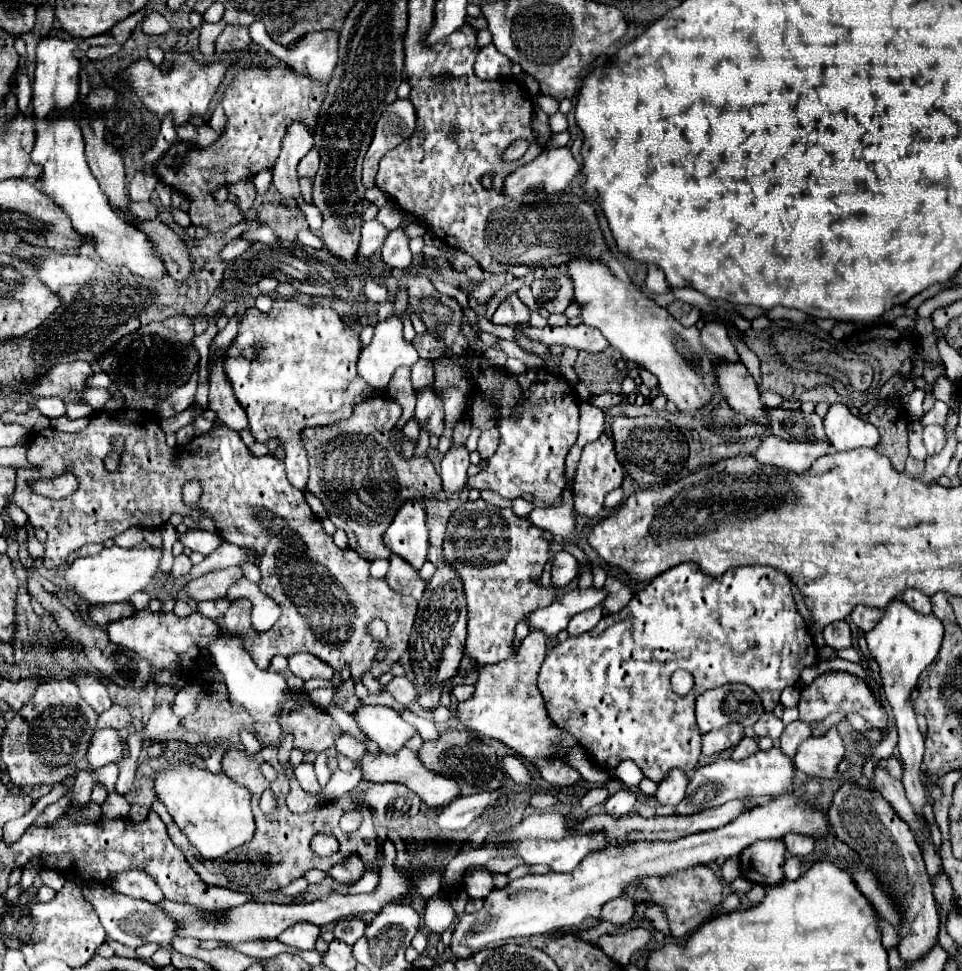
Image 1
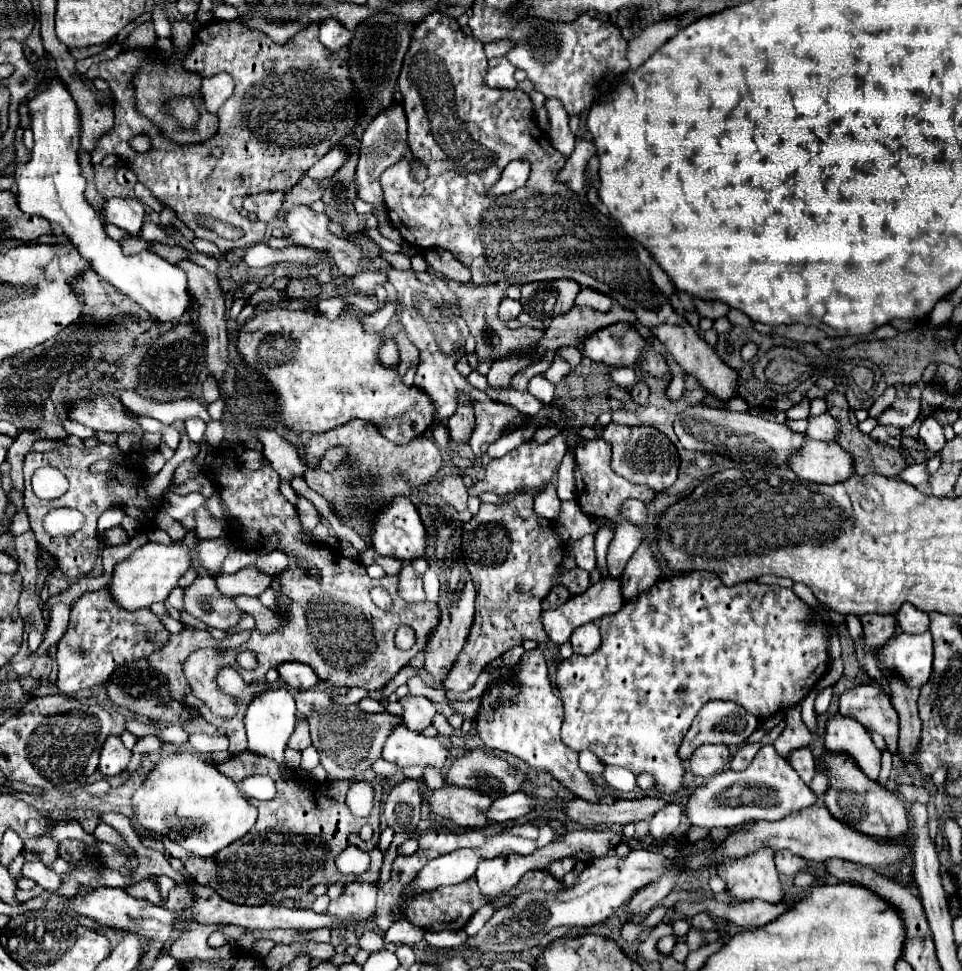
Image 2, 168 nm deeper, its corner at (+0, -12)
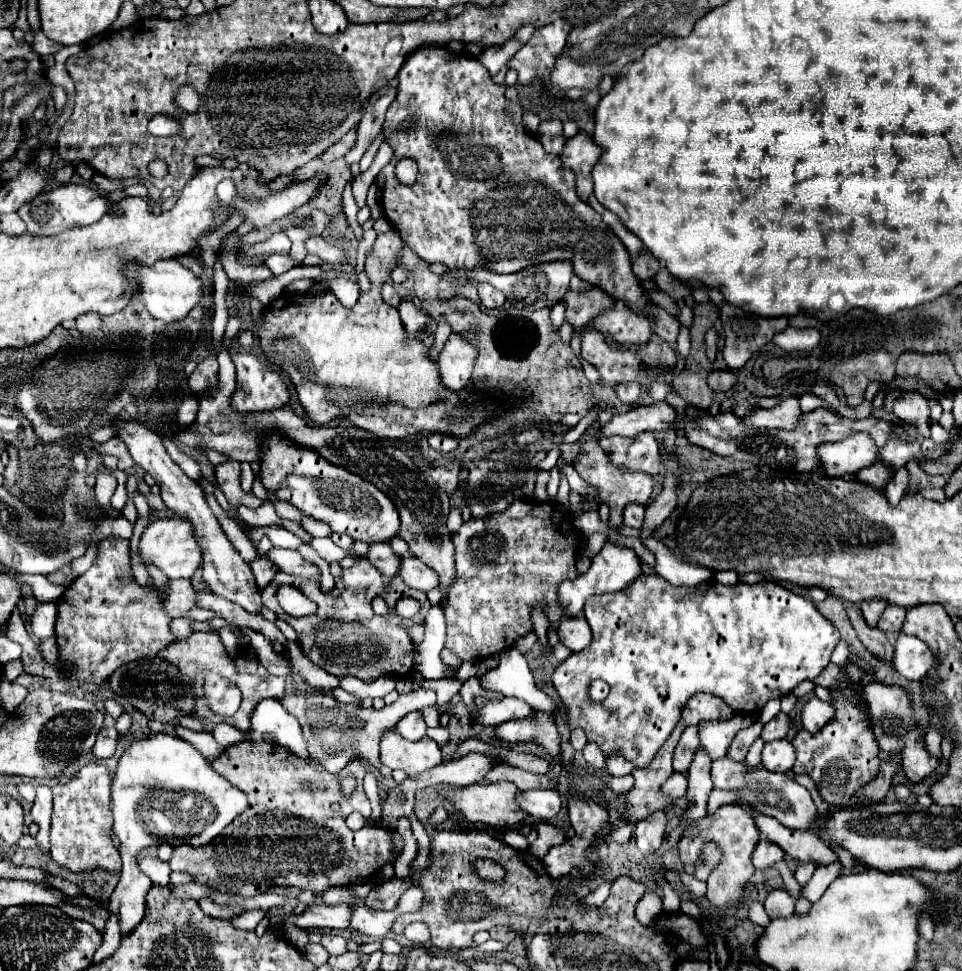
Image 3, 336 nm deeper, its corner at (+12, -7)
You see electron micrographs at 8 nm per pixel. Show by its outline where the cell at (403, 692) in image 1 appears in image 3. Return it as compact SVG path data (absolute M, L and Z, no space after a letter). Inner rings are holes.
M410 711L408 715L404 715L398 723L396 723L396 731L410 739L410 741L416 741L420 737L424 737L426 733L426 723L424 723L424 717L420 711Z

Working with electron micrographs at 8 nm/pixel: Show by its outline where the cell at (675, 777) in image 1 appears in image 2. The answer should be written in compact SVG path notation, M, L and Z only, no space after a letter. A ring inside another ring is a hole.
M668 804L664 810L656 812L650 820L650 834L656 840L662 840L662 836L670 836L682 820L682 808L678 804Z

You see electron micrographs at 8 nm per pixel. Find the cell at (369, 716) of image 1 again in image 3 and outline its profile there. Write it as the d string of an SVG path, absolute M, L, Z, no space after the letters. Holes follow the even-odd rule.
M390 731L380 743L380 761L390 769L402 769L408 775L418 775L442 763L442 753L440 745L430 737L408 741L396 731Z

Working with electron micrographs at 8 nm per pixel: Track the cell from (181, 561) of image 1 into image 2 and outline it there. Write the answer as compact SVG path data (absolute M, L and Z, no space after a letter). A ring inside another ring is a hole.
M210 576L196 578L184 592L184 608L208 626L230 630L240 622L242 610L230 598L220 596L220 590Z

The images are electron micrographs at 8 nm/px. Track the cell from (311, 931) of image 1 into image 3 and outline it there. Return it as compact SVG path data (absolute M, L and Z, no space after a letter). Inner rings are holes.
M322 935L322 947L330 953L330 955L342 955L346 953L346 939L340 935Z

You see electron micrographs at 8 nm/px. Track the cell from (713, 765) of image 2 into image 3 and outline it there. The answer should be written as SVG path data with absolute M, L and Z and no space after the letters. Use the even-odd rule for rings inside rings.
M686 727L686 731L682 733L676 751L674 751L674 771L676 773L684 773L688 771L696 751L700 749L700 737L698 737L698 727Z

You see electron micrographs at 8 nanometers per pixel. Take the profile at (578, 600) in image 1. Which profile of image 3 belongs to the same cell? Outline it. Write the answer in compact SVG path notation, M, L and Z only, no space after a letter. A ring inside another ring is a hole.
M606 541L606 545L594 557L590 569L584 575L580 575L574 581L560 583L560 587L558 587L560 601L558 603L564 609L566 617L576 617L576 615L580 615L580 611L584 609L584 603L590 597L594 597L594 595L606 595L606 593L612 593L612 591L620 591L632 579L636 579L636 575L640 575L640 559L638 559L638 555L632 549L624 549L624 547L618 547L618 545L610 543L610 541Z

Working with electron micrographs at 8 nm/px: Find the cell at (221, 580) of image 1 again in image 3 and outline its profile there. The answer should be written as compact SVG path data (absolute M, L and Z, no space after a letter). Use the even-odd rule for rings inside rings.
M266 557L254 559L254 561L250 563L250 569L252 569L252 573L254 573L254 579L256 579L256 587L258 587L258 589L264 589L264 587L274 579L274 575L278 573L276 565L274 565L272 561L268 561Z

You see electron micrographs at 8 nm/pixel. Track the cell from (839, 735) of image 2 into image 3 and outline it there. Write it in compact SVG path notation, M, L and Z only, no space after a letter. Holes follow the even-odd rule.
M810 697L802 709L802 725L806 731L818 733L826 723L830 723L834 719L832 715L834 715L832 705L820 701L818 697Z

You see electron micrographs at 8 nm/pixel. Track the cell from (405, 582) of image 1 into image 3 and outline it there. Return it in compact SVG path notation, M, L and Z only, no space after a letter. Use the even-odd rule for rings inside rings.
M406 557L400 561L400 571L398 575L402 577L402 581L418 591L430 591L438 587L438 575L426 567L424 563L420 563L420 559L416 557Z

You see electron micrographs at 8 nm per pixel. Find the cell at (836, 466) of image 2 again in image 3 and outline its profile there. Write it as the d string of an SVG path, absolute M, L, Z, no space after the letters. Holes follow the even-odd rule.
M856 433L838 443L822 443L818 447L818 471L828 477L850 479L876 461L876 451L878 447L866 433Z

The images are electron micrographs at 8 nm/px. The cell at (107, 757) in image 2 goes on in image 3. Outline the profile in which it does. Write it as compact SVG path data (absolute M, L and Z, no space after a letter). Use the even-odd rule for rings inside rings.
M108 727L108 729L102 729L98 733L98 739L96 739L96 745L92 749L92 755L102 761L102 759L108 759L114 755L116 751L116 743L118 743L118 733L116 733L116 727Z

